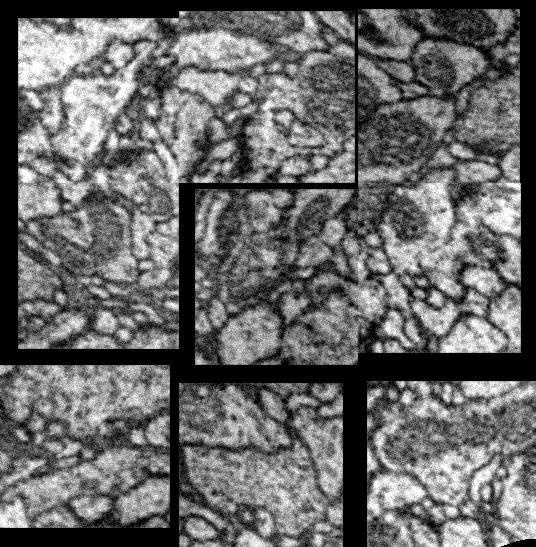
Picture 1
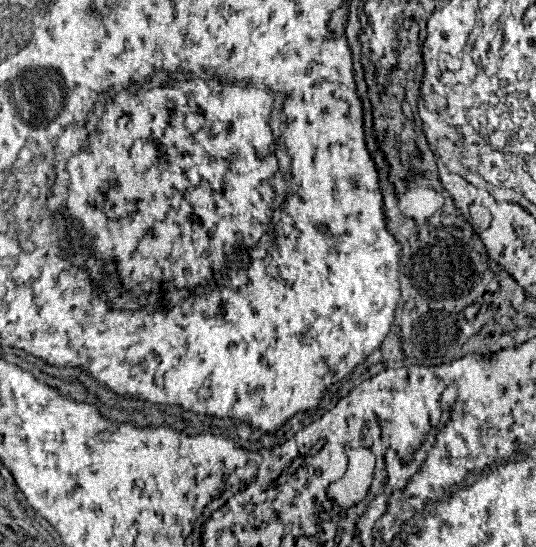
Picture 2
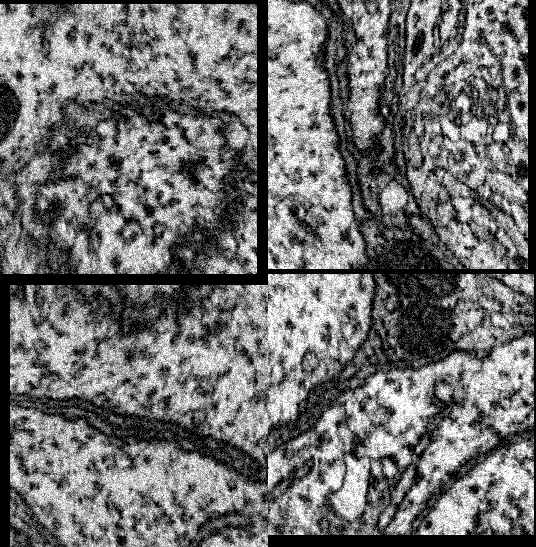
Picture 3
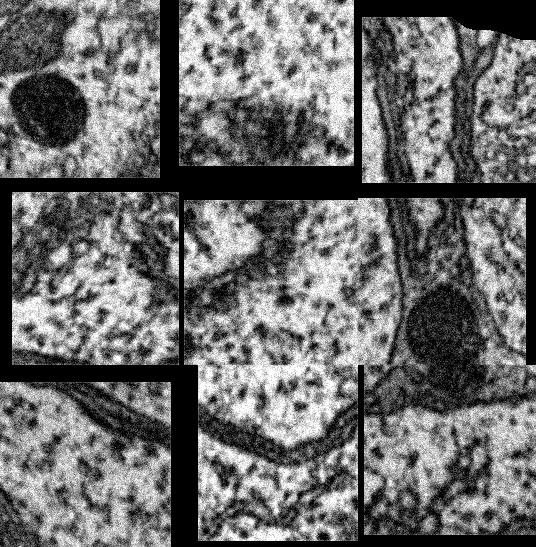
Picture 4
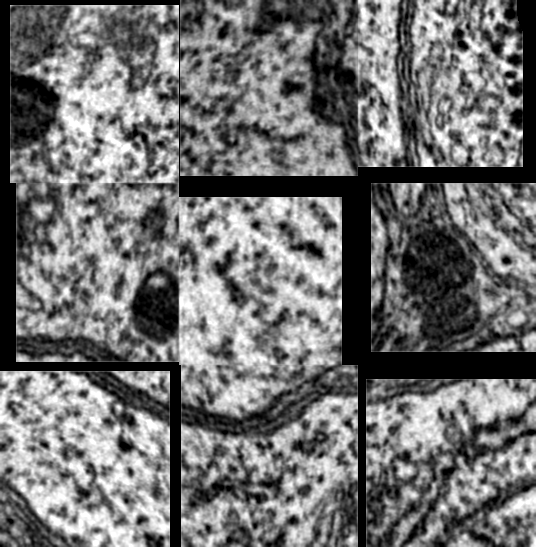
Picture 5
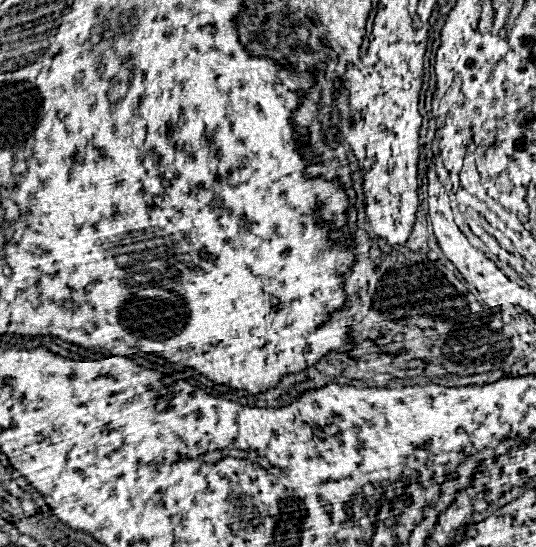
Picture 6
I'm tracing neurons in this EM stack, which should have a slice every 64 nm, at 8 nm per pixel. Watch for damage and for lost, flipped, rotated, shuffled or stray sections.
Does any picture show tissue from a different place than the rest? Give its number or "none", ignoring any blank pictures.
1

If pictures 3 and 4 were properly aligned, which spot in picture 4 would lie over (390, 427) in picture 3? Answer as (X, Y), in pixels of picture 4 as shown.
(413, 461)

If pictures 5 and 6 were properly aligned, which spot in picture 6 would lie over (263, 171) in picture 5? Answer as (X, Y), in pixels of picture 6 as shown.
(265, 205)

